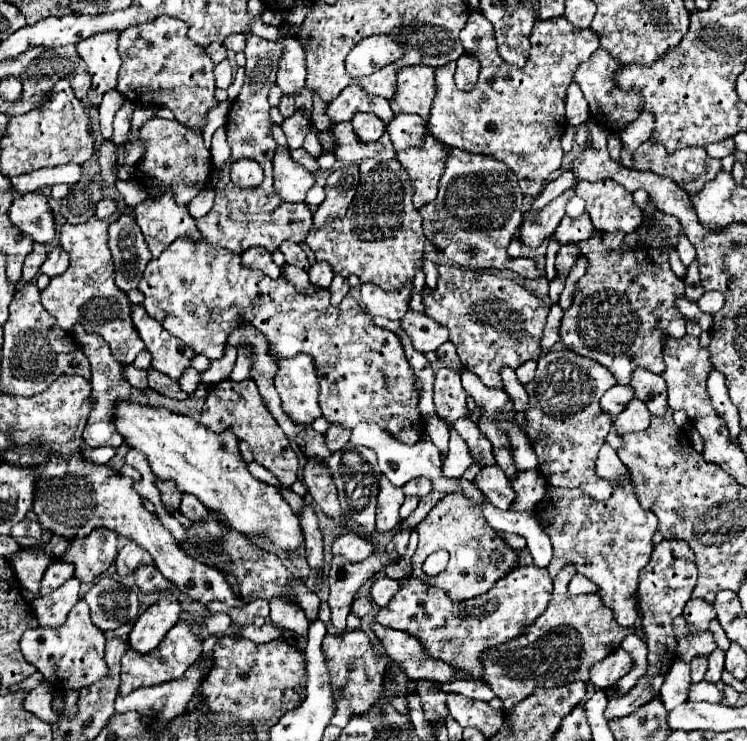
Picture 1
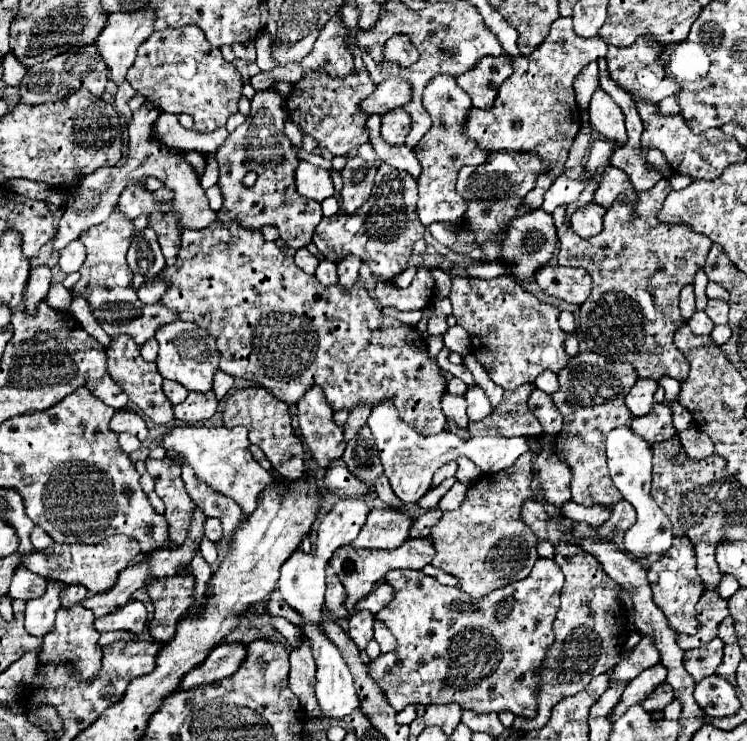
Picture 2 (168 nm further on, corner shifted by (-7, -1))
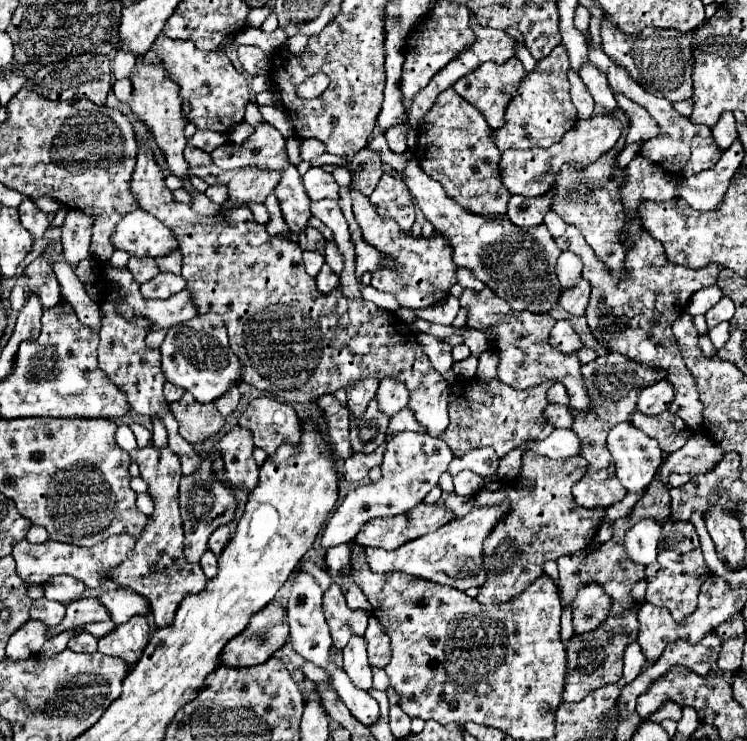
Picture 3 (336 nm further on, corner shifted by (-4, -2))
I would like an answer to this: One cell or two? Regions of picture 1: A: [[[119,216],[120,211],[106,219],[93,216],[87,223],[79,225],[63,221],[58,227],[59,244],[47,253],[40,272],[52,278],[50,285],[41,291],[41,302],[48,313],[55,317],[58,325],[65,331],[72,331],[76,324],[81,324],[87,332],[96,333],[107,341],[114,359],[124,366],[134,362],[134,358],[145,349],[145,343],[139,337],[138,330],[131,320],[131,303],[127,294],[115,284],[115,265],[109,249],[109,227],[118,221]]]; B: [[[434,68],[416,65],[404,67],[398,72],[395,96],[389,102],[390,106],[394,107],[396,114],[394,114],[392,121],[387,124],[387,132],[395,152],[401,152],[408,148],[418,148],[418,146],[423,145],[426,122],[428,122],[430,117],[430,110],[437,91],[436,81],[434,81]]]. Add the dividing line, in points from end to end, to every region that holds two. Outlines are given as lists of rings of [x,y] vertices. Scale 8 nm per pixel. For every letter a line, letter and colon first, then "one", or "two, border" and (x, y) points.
A: two, border (58, 244), (69, 255), (70, 260), (65, 270), (52, 278)
B: two, border (396, 113), (415, 113), (425, 122)

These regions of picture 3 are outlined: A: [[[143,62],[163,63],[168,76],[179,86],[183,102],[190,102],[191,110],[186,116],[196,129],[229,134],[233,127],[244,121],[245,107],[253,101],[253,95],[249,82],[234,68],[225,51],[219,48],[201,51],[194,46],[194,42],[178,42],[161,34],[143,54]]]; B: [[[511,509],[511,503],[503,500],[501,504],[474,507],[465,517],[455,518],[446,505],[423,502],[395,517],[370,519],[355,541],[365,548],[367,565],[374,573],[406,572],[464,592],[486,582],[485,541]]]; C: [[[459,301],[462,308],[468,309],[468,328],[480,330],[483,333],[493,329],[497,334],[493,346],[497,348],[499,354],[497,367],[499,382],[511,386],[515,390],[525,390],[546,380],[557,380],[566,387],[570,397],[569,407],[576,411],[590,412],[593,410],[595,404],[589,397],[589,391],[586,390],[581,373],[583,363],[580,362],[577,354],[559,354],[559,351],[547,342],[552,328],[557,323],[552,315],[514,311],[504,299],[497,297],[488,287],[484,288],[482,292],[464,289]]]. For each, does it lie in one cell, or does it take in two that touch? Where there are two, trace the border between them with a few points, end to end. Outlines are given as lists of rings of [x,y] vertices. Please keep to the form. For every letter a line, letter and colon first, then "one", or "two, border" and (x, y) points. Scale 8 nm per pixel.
A: one
B: two, border (455, 518), (429, 533), (406, 542), (394, 550), (373, 546), (364, 547)
C: one

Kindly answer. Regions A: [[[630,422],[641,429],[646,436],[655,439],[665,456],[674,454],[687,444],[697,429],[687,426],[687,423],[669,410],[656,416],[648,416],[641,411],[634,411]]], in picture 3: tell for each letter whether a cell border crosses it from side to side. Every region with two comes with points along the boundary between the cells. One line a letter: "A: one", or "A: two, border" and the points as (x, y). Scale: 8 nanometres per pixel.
A: one

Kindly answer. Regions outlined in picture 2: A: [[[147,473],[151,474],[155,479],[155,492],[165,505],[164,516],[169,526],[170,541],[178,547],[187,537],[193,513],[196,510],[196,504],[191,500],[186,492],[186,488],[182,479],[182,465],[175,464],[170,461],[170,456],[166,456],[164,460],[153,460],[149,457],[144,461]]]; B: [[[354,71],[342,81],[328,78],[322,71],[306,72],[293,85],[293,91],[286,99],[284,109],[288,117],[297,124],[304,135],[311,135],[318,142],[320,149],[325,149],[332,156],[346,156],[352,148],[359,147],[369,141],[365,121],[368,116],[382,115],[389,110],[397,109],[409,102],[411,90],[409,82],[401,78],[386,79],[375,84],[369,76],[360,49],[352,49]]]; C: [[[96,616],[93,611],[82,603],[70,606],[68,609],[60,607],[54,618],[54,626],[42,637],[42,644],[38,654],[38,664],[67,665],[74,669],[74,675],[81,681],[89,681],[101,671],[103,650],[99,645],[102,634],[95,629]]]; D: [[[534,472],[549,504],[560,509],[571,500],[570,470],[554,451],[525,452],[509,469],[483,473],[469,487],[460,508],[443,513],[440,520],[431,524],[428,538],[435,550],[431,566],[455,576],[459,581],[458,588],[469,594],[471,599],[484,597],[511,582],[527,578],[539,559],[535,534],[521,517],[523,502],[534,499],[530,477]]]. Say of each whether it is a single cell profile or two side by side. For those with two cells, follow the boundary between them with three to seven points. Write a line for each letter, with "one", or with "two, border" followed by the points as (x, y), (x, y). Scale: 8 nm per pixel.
A: one
B: two, border (376, 84), (372, 91), (357, 104), (357, 109), (368, 115)
C: one
D: one

